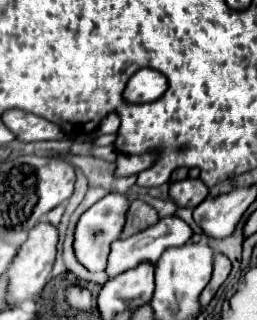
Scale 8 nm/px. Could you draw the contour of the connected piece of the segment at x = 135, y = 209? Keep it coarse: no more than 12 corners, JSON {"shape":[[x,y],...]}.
{"shape":[[144,201],[130,203],[120,239],[158,223],[158,213]]}

